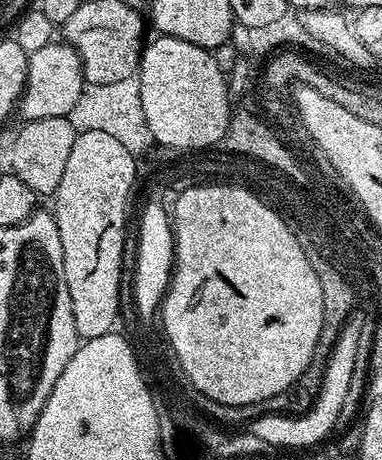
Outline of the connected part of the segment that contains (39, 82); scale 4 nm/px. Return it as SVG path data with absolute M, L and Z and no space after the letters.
M52 41L44 45L43 49L37 49L29 53L27 58L29 64L27 65L27 77L25 78L25 92L22 93L19 104L19 115L21 111L22 120L39 121L43 117L67 117L87 86L79 53L64 41Z

